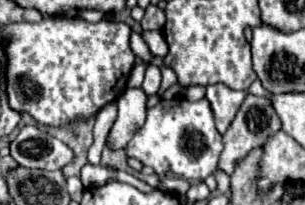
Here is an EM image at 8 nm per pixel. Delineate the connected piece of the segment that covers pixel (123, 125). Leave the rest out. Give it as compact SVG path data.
M128 88L118 100L118 118L110 130L110 142L114 148L124 148L134 132L144 124L146 120L146 102L148 96L142 92L142 88Z

